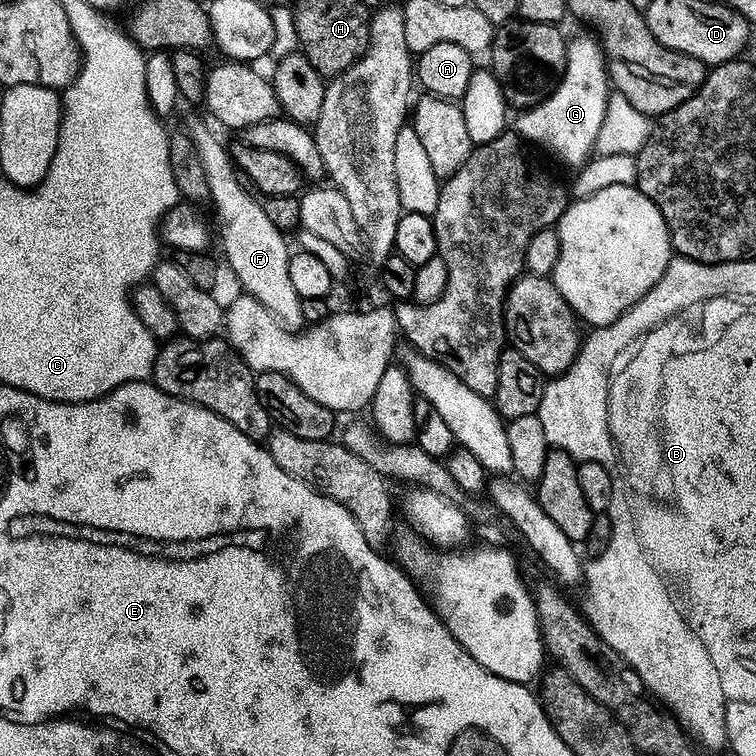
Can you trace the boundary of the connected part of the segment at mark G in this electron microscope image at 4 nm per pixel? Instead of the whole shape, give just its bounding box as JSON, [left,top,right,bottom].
[516,35,609,166]

